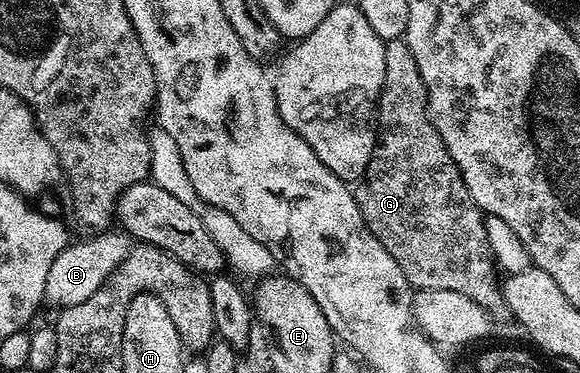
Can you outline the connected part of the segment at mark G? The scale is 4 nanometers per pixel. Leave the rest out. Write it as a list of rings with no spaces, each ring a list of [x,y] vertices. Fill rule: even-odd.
[[[390,38],[385,41],[386,76],[378,99],[378,129],[376,147],[370,156],[370,164],[364,177],[355,183],[354,193],[360,215],[370,232],[398,260],[398,268],[406,276],[409,287],[417,291],[424,289],[446,289],[460,292],[474,300],[496,316],[505,309],[501,275],[496,275],[496,262],[492,259],[492,246],[488,243],[488,230],[484,227],[486,215],[474,204],[464,183],[464,176],[454,164],[442,136],[434,128],[428,115],[428,89],[414,64],[404,38]]]

